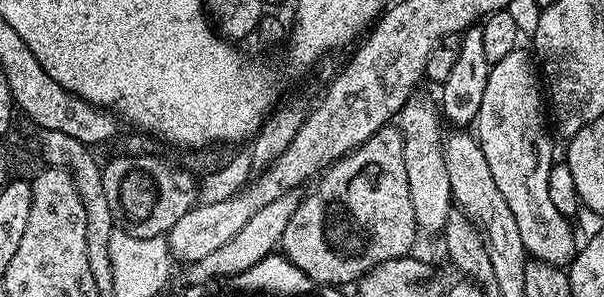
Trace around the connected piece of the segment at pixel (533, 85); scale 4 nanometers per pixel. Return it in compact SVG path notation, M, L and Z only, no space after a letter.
M516 48L509 56L491 63L489 80L485 84L485 97L481 100L481 112L477 119L477 137L481 152L485 152L485 160L489 163L489 172L493 172L493 180L497 180L497 188L501 188L501 196L505 196L505 204L513 211L513 220L517 220L517 228L521 231L521 244L525 244L528 255L554 266L566 267L575 259L577 241L575 230L571 227L572 219L568 215L557 212L553 200L549 200L549 172L553 165L551 158L551 138L547 135L549 118L543 115L545 110L545 90L541 85L541 74L537 69L536 59L530 49Z

